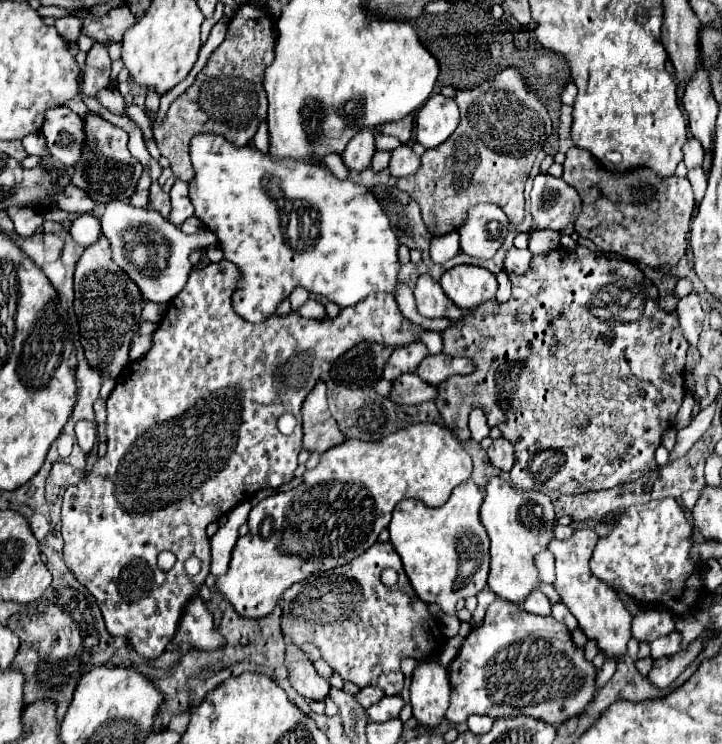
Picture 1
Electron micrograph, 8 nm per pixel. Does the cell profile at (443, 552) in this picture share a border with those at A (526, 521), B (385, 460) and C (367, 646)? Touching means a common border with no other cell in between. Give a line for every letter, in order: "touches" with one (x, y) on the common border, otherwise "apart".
A: touches (487, 536)
B: touches (424, 503)
C: touches (407, 575)

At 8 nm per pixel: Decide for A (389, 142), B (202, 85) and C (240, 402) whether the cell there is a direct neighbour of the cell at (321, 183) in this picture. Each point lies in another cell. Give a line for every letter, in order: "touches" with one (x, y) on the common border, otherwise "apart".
A: apart
B: touches (216, 133)
C: touches (232, 294)

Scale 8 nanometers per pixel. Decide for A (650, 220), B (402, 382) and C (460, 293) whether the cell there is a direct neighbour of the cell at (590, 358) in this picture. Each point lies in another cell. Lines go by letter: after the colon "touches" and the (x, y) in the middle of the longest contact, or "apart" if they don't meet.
A: touches (634, 260)
B: touches (435, 394)
C: touches (480, 304)

